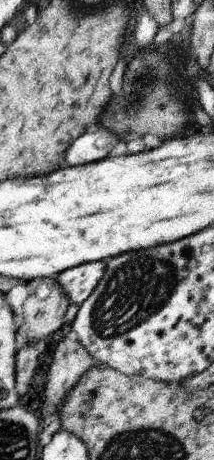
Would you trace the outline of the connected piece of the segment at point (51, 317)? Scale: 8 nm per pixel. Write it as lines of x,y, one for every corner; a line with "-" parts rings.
57,275
37,279
33,283
49,285
49,295
39,297
31,294
23,304
23,315
25,317
25,339
26,343
39,343
63,325
65,311
70,305
69,295
65,295
63,287
57,283

